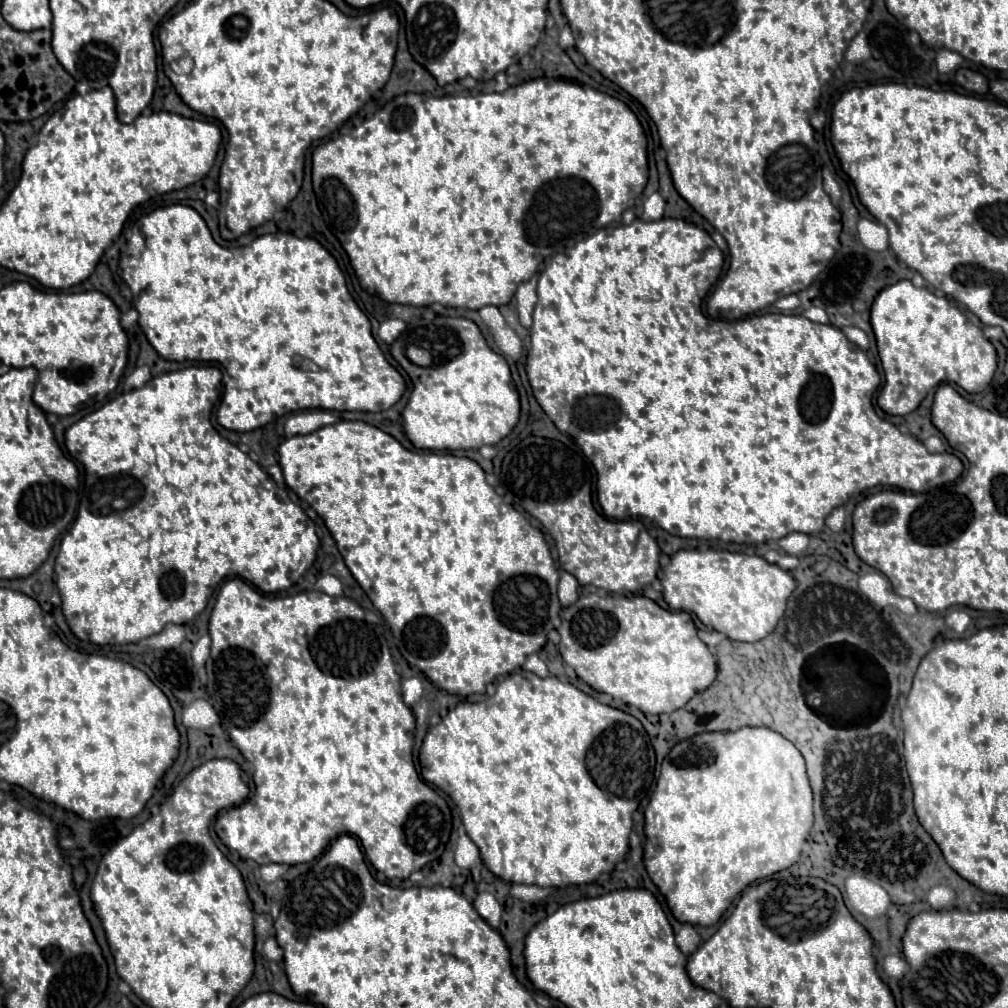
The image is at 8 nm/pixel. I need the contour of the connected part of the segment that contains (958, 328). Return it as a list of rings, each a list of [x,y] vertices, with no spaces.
[[[899,280],[897,284],[887,286],[877,294],[871,306],[871,326],[877,338],[877,350],[885,372],[885,386],[877,396],[877,404],[887,414],[905,416],[913,412],[927,396],[927,392],[943,382],[957,384],[973,394],[985,390],[993,380],[997,368],[997,352],[995,346],[983,336],[983,330],[945,296],[937,296],[927,288],[917,288],[911,284],[911,280]]]

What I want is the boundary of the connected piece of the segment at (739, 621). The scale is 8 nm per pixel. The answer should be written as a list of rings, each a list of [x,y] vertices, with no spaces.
[[[709,548],[680,550],[663,570],[663,596],[675,610],[697,614],[697,618],[731,640],[757,642],[769,636],[787,608],[787,598],[797,588],[791,572],[769,564],[757,554],[737,554]]]

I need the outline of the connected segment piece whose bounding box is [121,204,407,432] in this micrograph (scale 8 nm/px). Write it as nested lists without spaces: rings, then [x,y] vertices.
[[[171,204],[165,208],[157,208],[151,214],[145,214],[141,220],[135,222],[131,238],[127,242],[127,250],[121,254],[121,270],[125,276],[127,286],[133,292],[133,304],[139,310],[139,324],[147,336],[147,340],[153,344],[153,348],[163,356],[165,360],[201,360],[201,362],[213,362],[221,364],[223,369],[223,395],[217,410],[217,420],[227,430],[239,430],[249,432],[255,428],[265,426],[275,416],[285,416],[297,410],[361,410],[361,412],[383,412],[389,410],[405,392],[407,384],[405,378],[385,360],[379,344],[375,342],[371,334],[371,322],[361,312],[357,302],[347,290],[343,272],[337,266],[337,260],[313,238],[297,238],[290,232],[278,232],[265,234],[255,238],[249,246],[241,246],[237,250],[229,250],[219,246],[205,220],[197,210],[183,204]]]

